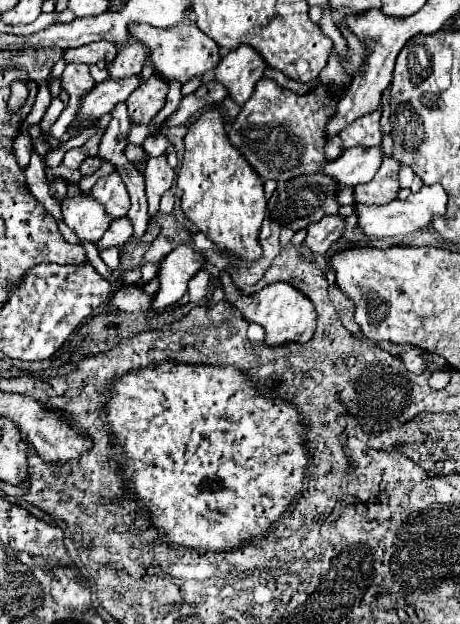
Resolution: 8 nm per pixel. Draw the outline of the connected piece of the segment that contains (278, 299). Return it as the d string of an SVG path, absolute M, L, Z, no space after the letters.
M228 271L220 273L222 285L226 289L226 301L242 311L246 321L254 321L266 329L266 345L282 345L284 341L298 341L306 343L316 329L316 309L312 301L290 283L270 283L264 289L256 291L254 295L242 295L240 289L232 283Z

